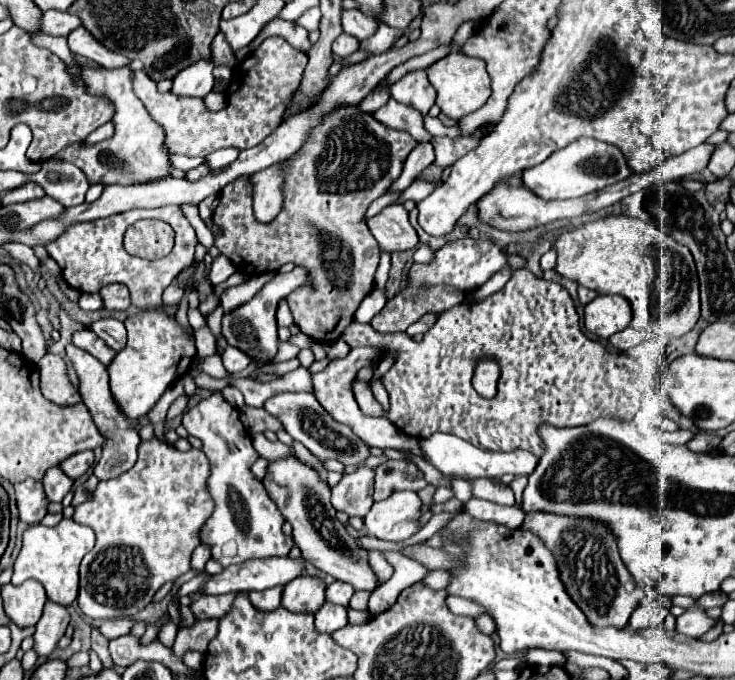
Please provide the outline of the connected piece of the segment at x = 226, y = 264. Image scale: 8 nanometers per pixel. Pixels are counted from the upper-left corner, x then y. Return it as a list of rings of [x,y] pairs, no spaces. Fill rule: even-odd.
[[[225,256],[215,258],[215,260],[213,260],[213,268],[211,268],[211,276],[209,276],[209,278],[211,278],[211,284],[217,286],[217,284],[225,282],[235,270],[237,270],[237,268],[233,266],[233,262],[231,262],[229,258],[225,258]]]

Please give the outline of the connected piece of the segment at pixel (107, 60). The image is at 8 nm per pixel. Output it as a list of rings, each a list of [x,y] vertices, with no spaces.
[[[83,26],[79,30],[73,30],[71,36],[67,36],[67,40],[69,40],[69,48],[73,54],[85,56],[103,68],[121,68],[121,66],[127,66],[131,62],[127,56],[107,50],[87,30],[83,30]]]

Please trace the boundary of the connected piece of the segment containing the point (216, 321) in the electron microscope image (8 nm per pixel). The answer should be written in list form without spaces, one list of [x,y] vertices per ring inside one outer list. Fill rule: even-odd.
[[[221,303],[219,306],[209,315],[207,318],[208,326],[211,328],[211,331],[216,336],[216,339],[219,338],[221,334],[221,320],[223,317],[223,308]]]

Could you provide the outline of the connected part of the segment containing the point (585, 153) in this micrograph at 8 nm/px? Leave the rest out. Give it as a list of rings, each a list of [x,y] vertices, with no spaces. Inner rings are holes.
[[[579,138],[569,146],[553,152],[545,162],[523,170],[521,180],[523,184],[527,184],[527,190],[543,200],[569,200],[603,190],[629,176],[631,170],[627,168],[623,154],[615,146],[593,138]]]

